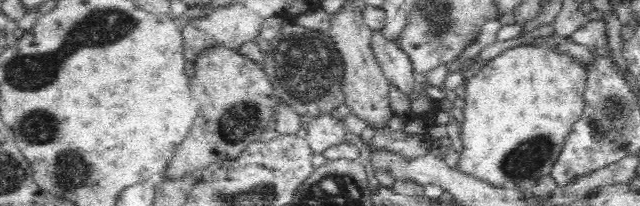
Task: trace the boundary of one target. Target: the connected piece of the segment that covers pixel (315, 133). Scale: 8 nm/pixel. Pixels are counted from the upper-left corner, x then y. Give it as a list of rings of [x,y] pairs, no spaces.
[[[333,112],[316,116],[307,124],[307,128],[305,140],[313,154],[345,142],[345,136],[349,132],[343,119],[337,118]]]

